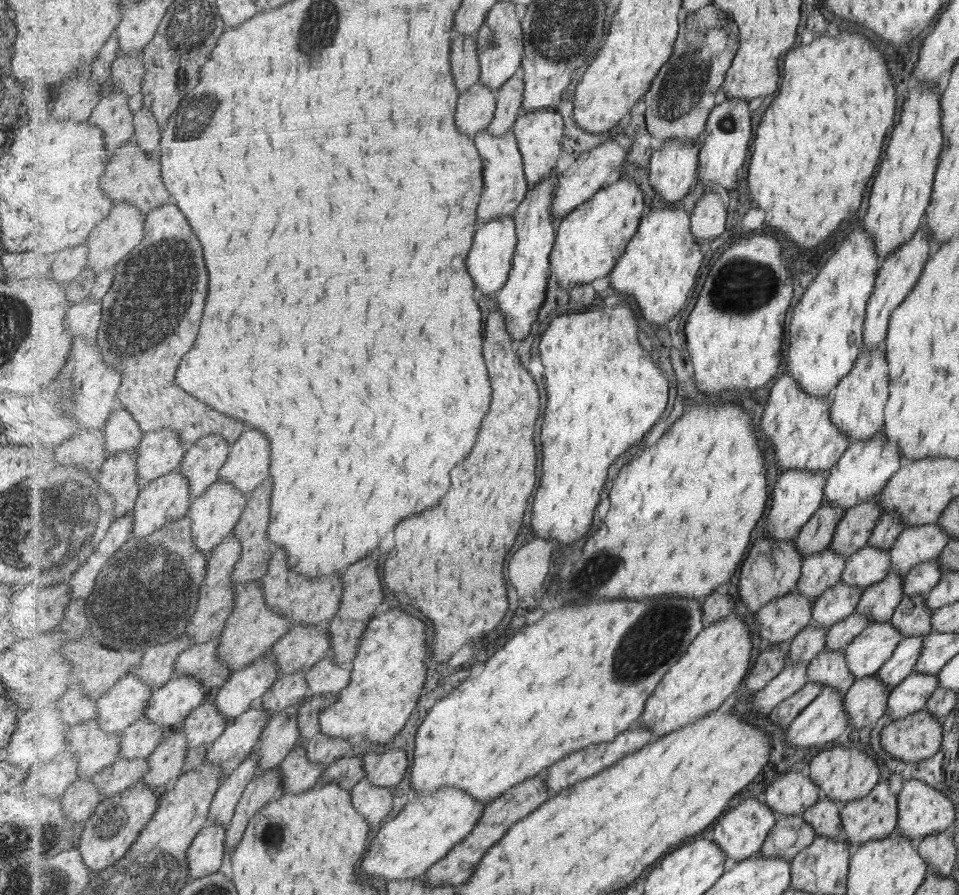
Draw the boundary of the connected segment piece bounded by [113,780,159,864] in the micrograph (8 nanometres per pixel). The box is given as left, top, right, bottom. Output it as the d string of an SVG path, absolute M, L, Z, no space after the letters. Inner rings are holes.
M143 780L118 794L117 797L119 797L117 802L127 810L127 816L130 816L130 819L125 824L125 828L117 834L117 838L113 838L113 842L115 840L119 842L115 848L115 856L113 856L115 858L113 862L116 864L126 857L125 852L130 850L129 846L133 846L139 839L141 831L155 816L157 804L159 804L159 796Z

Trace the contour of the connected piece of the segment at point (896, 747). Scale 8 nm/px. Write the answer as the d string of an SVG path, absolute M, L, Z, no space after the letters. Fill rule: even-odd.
M924 708L905 718L889 720L880 730L881 750L903 762L930 759L941 742L942 725Z

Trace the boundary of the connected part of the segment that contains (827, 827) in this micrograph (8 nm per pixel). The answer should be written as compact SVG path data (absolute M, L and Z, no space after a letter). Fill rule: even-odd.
M821 798L803 814L804 819L818 832L818 836L829 839L842 837L844 828L842 825L841 804L832 798Z

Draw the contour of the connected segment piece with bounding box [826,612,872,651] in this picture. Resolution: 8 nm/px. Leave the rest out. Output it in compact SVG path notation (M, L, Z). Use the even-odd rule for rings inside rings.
M853 612L851 616L834 624L828 630L826 648L833 649L833 651L837 651L837 649L847 649L854 638L870 625L871 620L872 618L866 616L866 614Z

